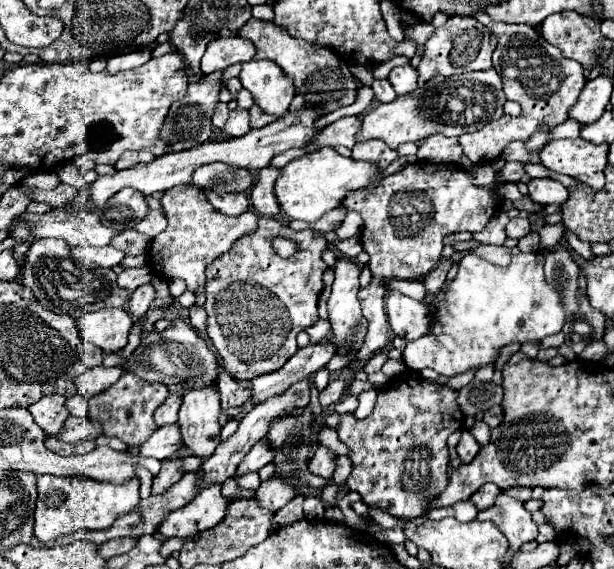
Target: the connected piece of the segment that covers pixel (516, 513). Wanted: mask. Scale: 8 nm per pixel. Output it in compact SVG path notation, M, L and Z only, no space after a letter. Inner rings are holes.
M501 492L495 498L495 504L477 514L477 520L489 520L505 534L513 552L519 550L521 544L537 538L537 526L531 520L531 514L525 510L523 502Z

